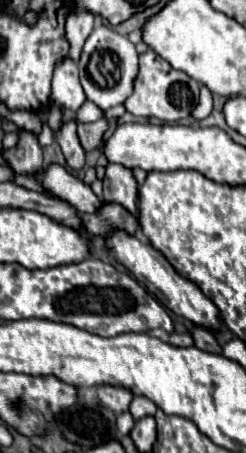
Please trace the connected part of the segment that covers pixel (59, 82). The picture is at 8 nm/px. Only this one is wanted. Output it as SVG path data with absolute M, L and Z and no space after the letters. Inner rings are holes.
M66 56L60 62L56 62L50 102L54 106L78 110L84 100L86 100L86 96L84 96L80 82L78 82L78 66L70 56Z

